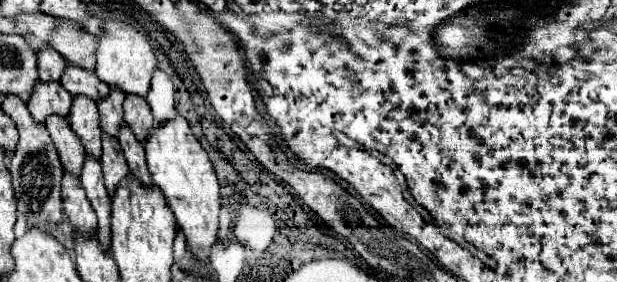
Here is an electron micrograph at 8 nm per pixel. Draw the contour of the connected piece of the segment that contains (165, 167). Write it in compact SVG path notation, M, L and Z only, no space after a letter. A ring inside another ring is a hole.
M178 112L174 120L152 128L144 146L146 146L146 162L152 174L152 182L162 190L166 204L174 212L178 230L184 234L188 250L198 260L210 262L210 250L218 240L218 228L220 228L220 218L218 218L220 186L206 150L202 150L186 118L182 118Z

